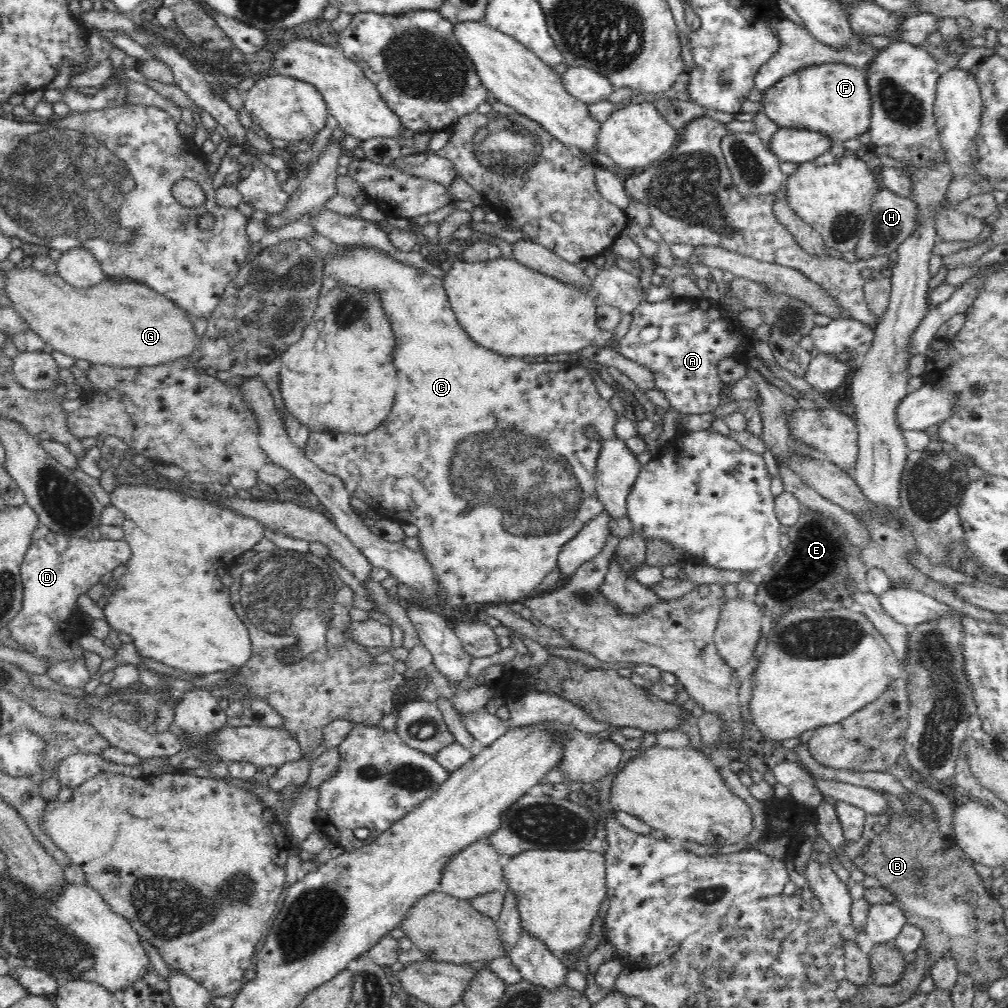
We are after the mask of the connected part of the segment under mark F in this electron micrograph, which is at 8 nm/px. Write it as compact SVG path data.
M824 63L781 78L763 92L761 105L780 128L814 130L835 143L852 140L869 130L872 95L865 70L844 63Z

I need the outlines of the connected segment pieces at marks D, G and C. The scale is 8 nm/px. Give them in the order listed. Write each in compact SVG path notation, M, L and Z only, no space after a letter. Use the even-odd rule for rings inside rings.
M50 531L44 538L35 540L28 547L21 562L24 596L20 612L8 624L11 638L37 657L50 660L46 675L60 685L80 688L90 680L90 670L84 663L84 650L77 639L89 633L90 620L80 612L74 614L76 599L86 594L86 589L99 584L104 574L116 566L126 564L131 557L130 545L122 538L116 540L72 538L68 534Z
M19 268L17 271L1 270L7 275L4 296L10 299L10 307L26 321L26 325L38 334L44 343L75 359L86 360L92 365L108 365L122 368L160 366L176 362L178 358L188 358L202 338L196 336L194 320L162 294L140 284L128 284L128 280L118 282L104 280L93 287L76 288L68 285L58 273L44 273L34 269Z
M344 245L344 253L340 255L326 255L323 262L323 279L332 278L336 284L349 284L357 286L360 290L375 290L380 297L382 309L390 321L392 333L396 336L396 350L394 350L394 366L400 374L398 394L394 406L384 422L367 434L341 434L340 432L311 432L305 456L324 472L340 478L351 496L360 498L375 510L380 517L392 519L401 523L415 524L418 528L418 540L421 553L432 565L436 581L440 583L440 594L437 597L426 597L417 590L409 588L406 584L396 586L396 596L400 603L416 604L434 609L434 611L447 606L462 608L467 605L484 605L487 602L499 604L523 601L528 596L535 595L538 586L544 577L557 566L560 549L572 540L593 518L605 510L603 502L597 497L595 472L603 443L615 438L614 425L617 416L608 400L604 400L598 392L593 372L595 366L581 359L568 362L524 362L521 357L506 356L494 353L492 350L482 348L472 341L466 331L460 327L456 319L442 279L430 275L412 265L406 265L394 259L392 255L379 251L372 246ZM588 427L596 429L598 437L588 438L584 435Z

